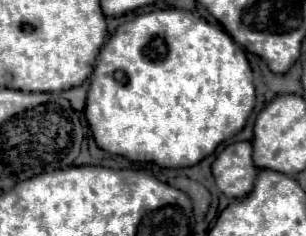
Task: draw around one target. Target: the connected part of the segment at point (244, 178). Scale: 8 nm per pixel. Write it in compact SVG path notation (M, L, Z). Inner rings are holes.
M233 142L229 144L211 164L211 172L215 178L217 188L227 196L227 198L243 198L253 190L253 182L257 176L257 168L253 166L251 160L251 142Z

